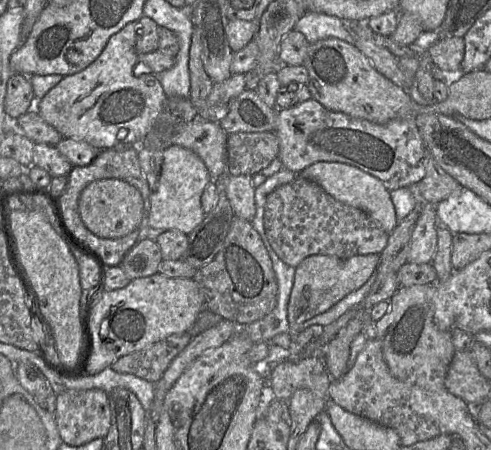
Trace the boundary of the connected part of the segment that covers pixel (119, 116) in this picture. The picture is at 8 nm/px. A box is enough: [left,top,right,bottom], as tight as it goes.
[34,21,167,150]

